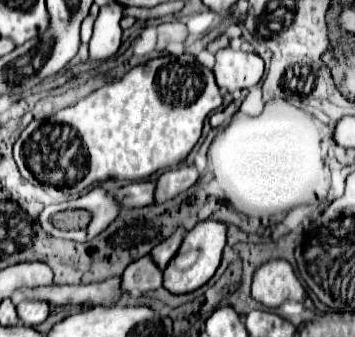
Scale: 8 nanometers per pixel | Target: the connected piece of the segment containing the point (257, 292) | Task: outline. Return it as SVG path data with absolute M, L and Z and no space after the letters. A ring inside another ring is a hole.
M271 259L255 269L251 295L257 303L275 309L287 299L305 301L305 289L285 259Z

